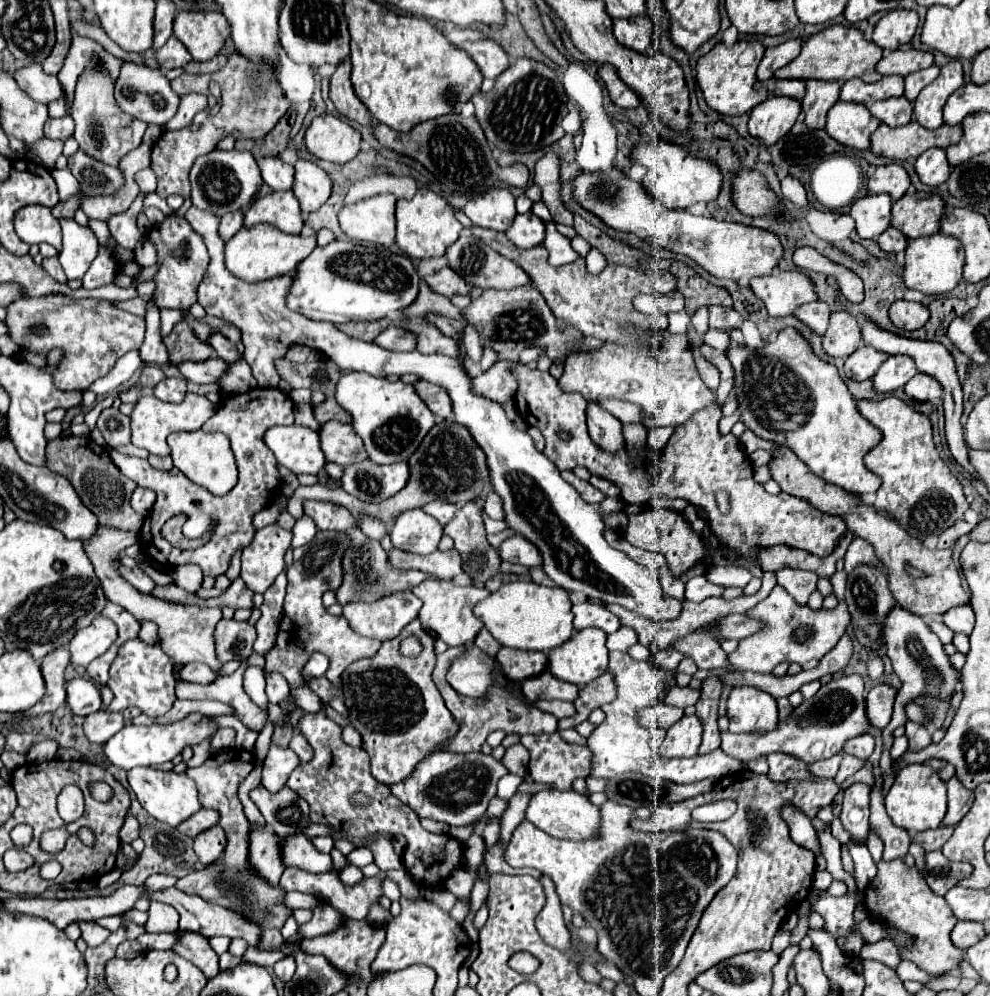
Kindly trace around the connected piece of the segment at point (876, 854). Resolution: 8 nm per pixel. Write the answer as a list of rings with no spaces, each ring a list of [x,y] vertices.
[[[870,829],[870,835],[868,835],[868,841],[866,841],[866,847],[868,851],[872,853],[872,859],[878,863],[882,859],[882,839]]]

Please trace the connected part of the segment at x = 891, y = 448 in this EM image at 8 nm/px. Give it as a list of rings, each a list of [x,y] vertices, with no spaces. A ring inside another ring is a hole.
[[[886,397],[882,401],[858,401],[858,409],[882,433],[882,441],[864,457],[866,467],[882,479],[874,501],[876,511],[898,521],[920,541],[928,535],[944,533],[962,519],[970,505],[962,493],[962,485],[936,451],[930,419],[896,397]]]

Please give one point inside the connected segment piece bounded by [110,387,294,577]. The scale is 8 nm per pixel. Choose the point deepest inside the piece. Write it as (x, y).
(244, 419)

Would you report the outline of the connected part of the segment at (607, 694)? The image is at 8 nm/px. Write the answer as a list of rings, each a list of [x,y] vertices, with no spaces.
[[[604,673],[600,675],[598,679],[594,679],[592,683],[588,683],[584,689],[580,689],[580,697],[574,701],[574,707],[576,707],[576,715],[574,717],[568,717],[568,719],[560,719],[558,721],[558,729],[570,729],[582,721],[588,719],[588,715],[614,701],[616,697],[616,687],[614,687],[614,679],[610,673]]]

